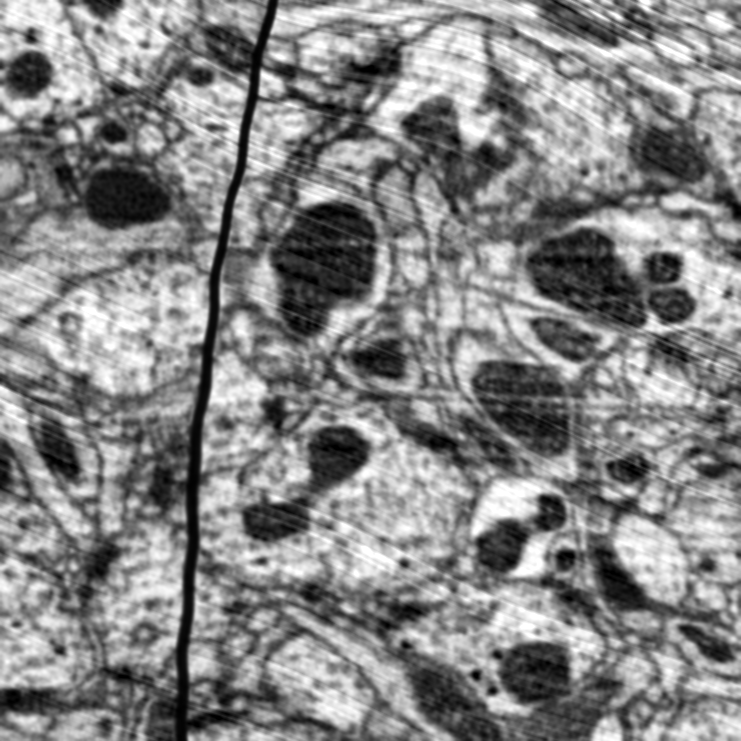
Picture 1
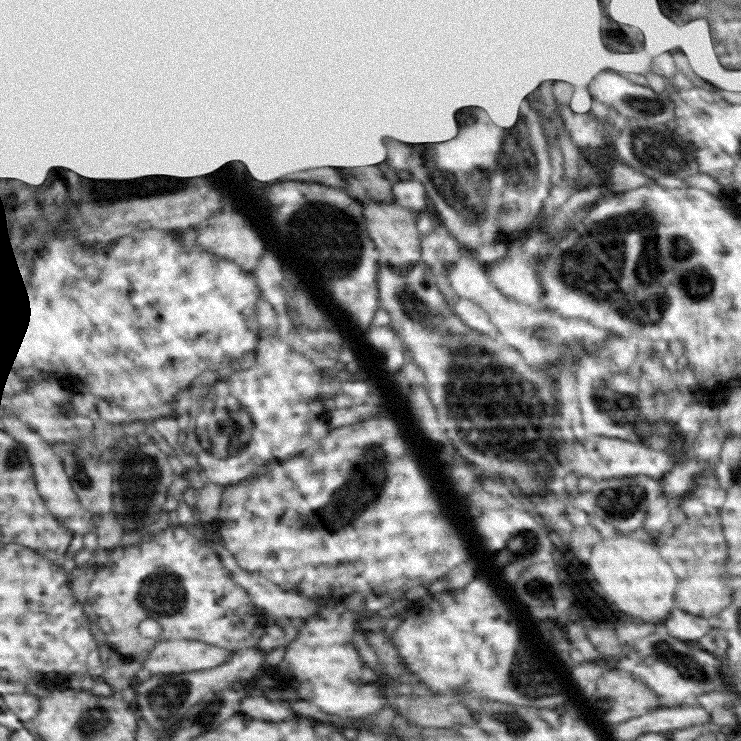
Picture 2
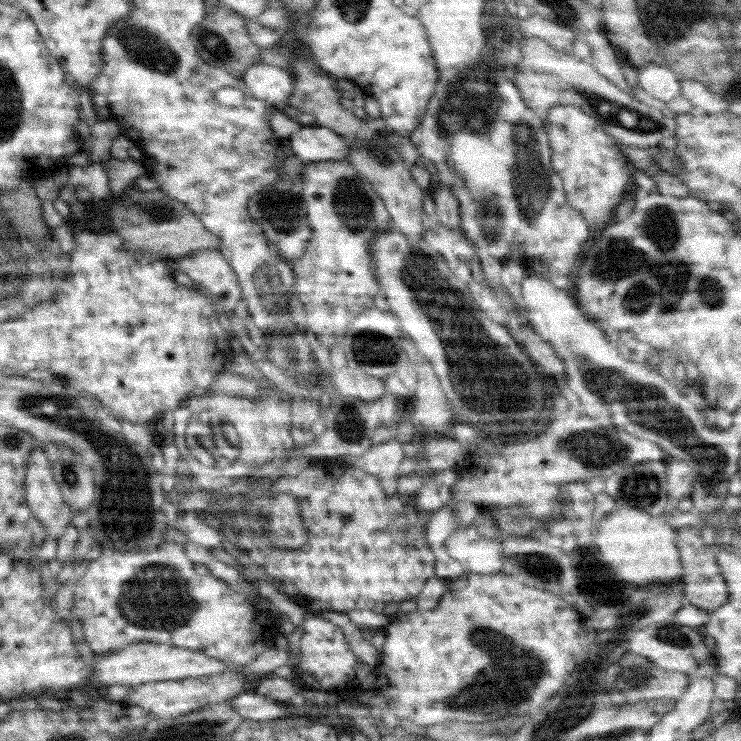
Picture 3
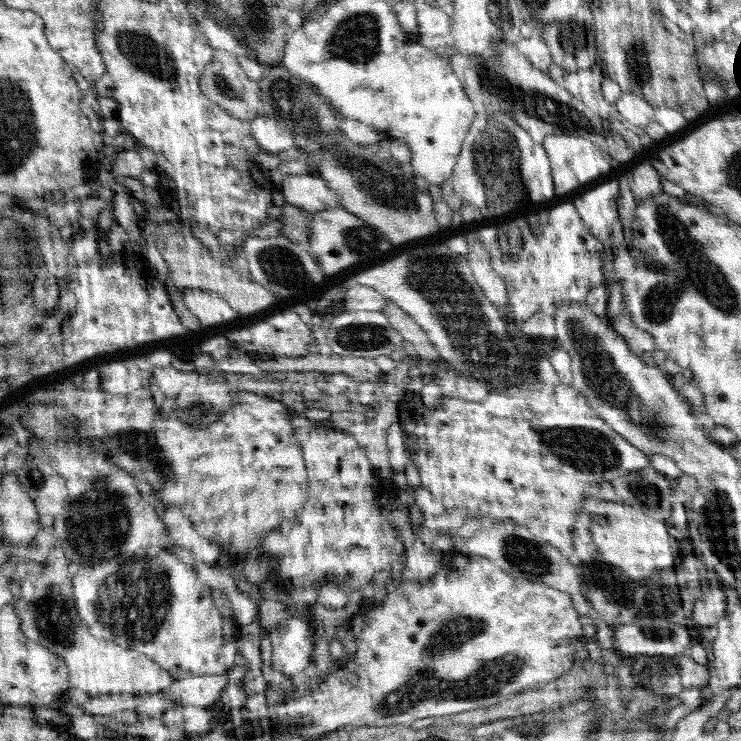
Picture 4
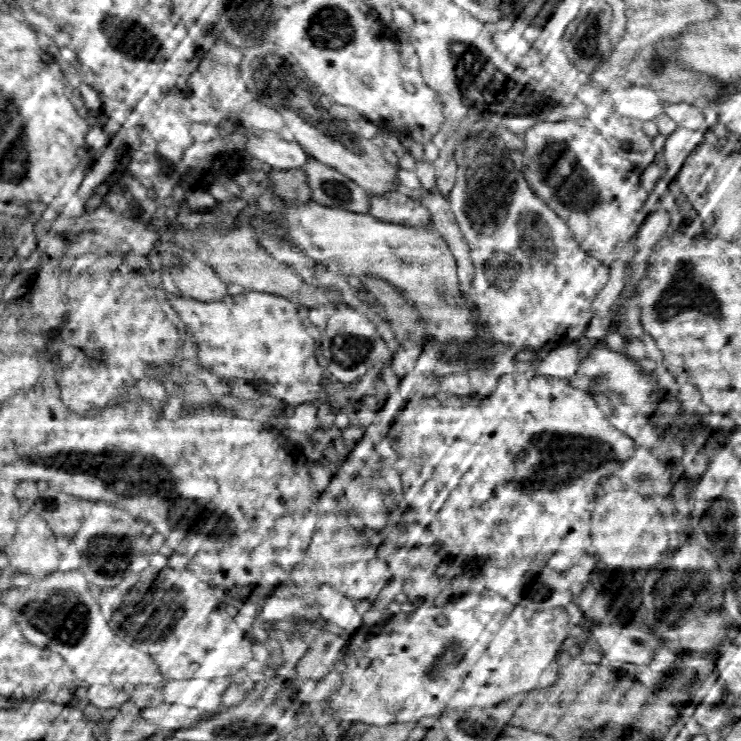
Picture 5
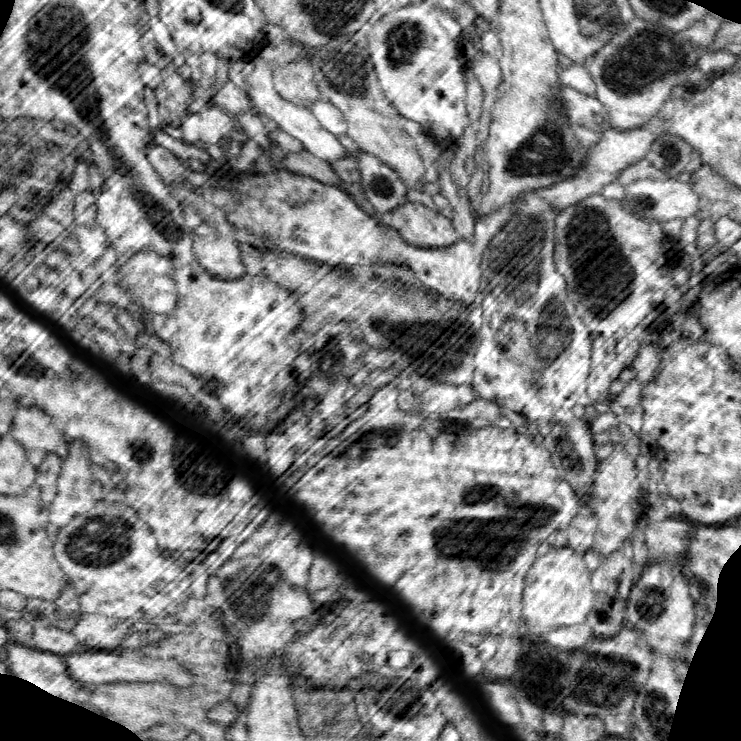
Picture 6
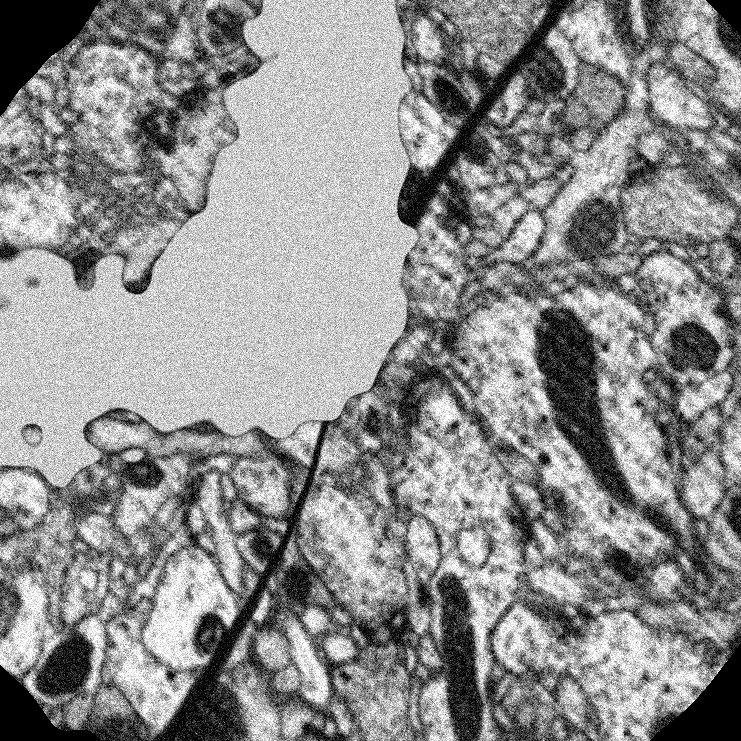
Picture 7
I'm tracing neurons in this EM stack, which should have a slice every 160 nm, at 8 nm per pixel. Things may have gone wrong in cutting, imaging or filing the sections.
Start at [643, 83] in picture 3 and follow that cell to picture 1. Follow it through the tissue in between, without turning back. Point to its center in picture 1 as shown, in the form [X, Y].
[671, 48]

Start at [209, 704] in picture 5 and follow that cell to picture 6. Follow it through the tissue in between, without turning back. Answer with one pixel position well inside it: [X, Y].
[97, 632]

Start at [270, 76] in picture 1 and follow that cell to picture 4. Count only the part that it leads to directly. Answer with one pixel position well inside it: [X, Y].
[269, 132]

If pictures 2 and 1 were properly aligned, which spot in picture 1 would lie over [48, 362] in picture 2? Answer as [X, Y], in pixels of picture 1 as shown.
[53, 364]

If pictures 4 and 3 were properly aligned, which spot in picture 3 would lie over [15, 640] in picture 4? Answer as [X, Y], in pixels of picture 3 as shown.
[29, 641]

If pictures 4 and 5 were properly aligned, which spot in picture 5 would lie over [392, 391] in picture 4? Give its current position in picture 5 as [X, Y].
[398, 417]

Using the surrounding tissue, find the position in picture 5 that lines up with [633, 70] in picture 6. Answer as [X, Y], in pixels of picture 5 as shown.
[532, 2]

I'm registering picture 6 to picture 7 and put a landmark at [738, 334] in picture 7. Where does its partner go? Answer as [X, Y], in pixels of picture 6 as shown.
[64, 581]

